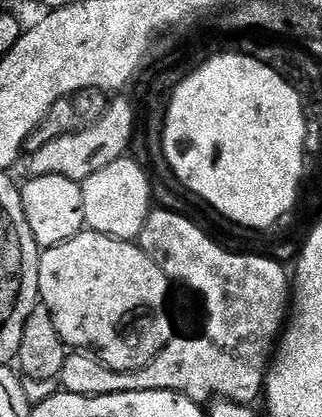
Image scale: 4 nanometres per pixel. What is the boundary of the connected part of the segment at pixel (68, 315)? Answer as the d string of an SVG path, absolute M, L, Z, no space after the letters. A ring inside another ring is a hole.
M85 231L61 245L49 245L40 255L38 283L40 284L41 302L51 311L54 327L58 327L58 335L63 339L64 344L76 351L91 351L109 369L117 373L129 373L132 369L140 369L143 365L150 364L167 347L169 339L174 335L172 313L168 310L168 288L170 288L168 276L162 271L162 267L158 267L156 260L147 251L140 248L136 241L119 241L113 237L107 237L105 233Z

